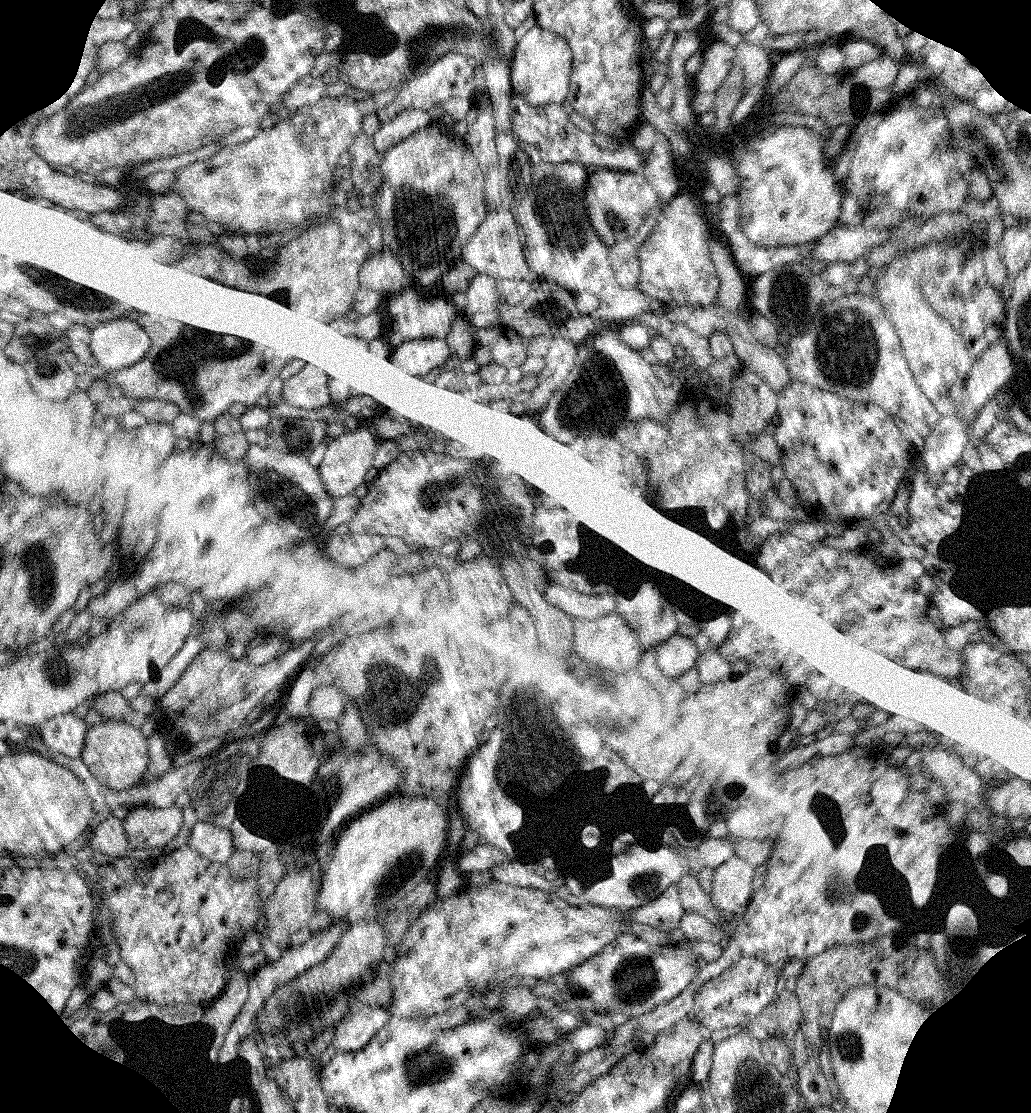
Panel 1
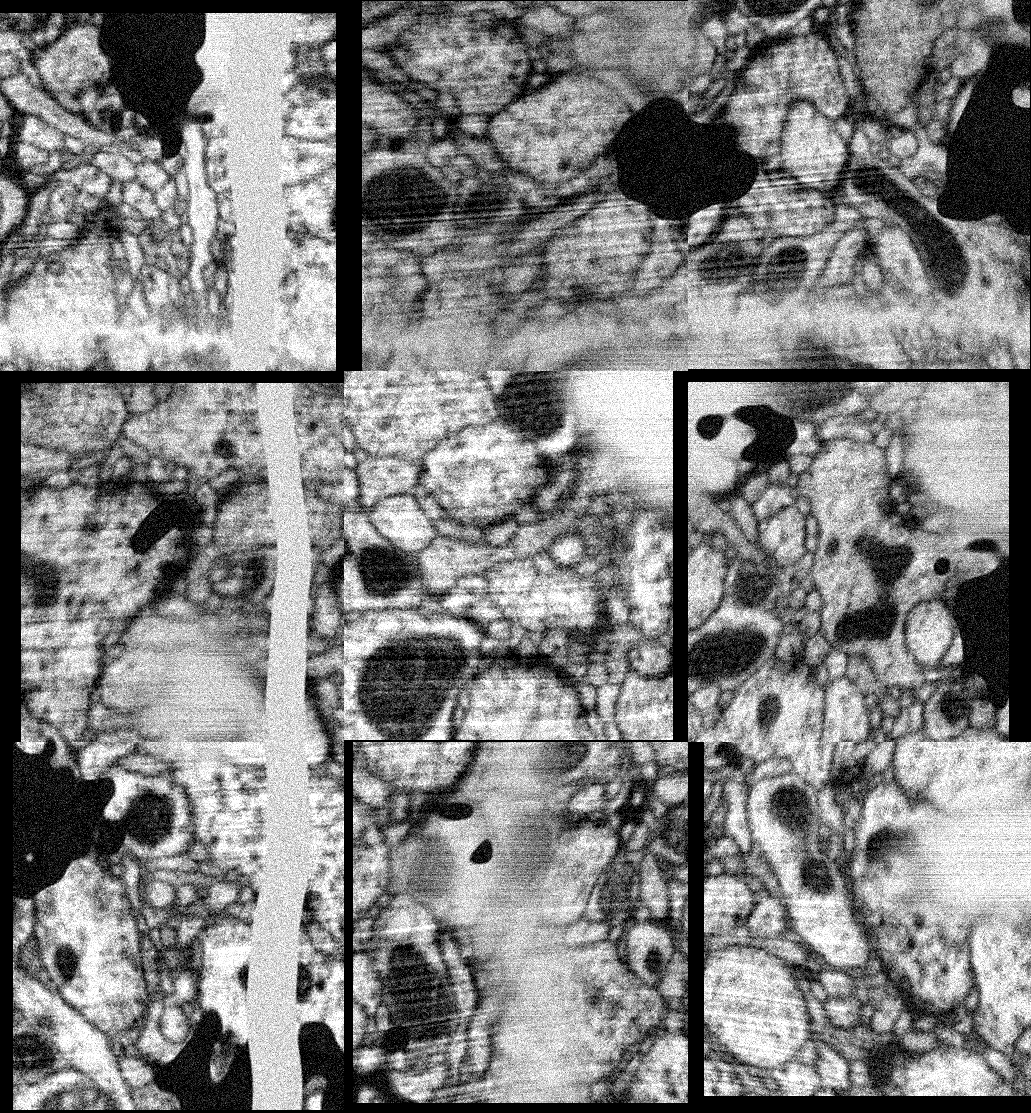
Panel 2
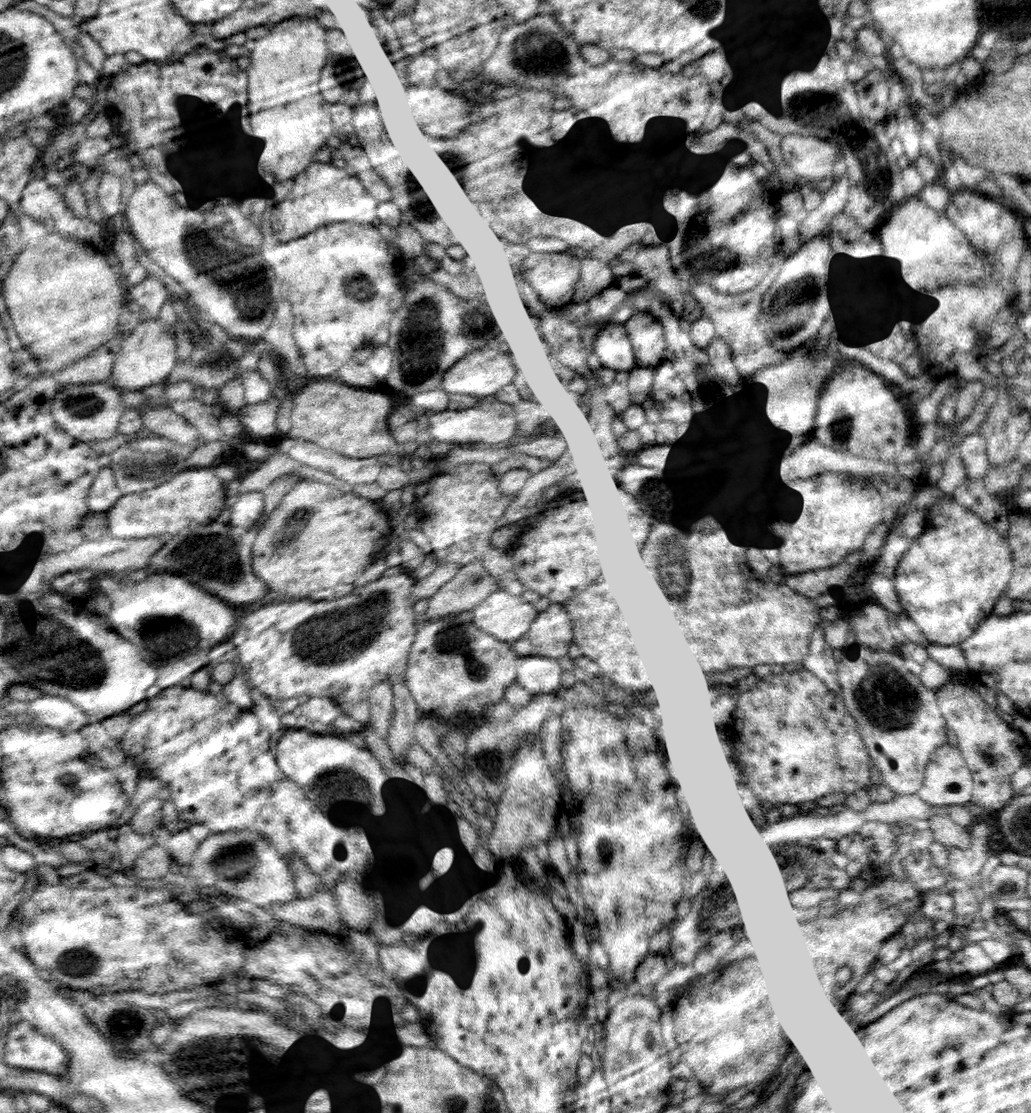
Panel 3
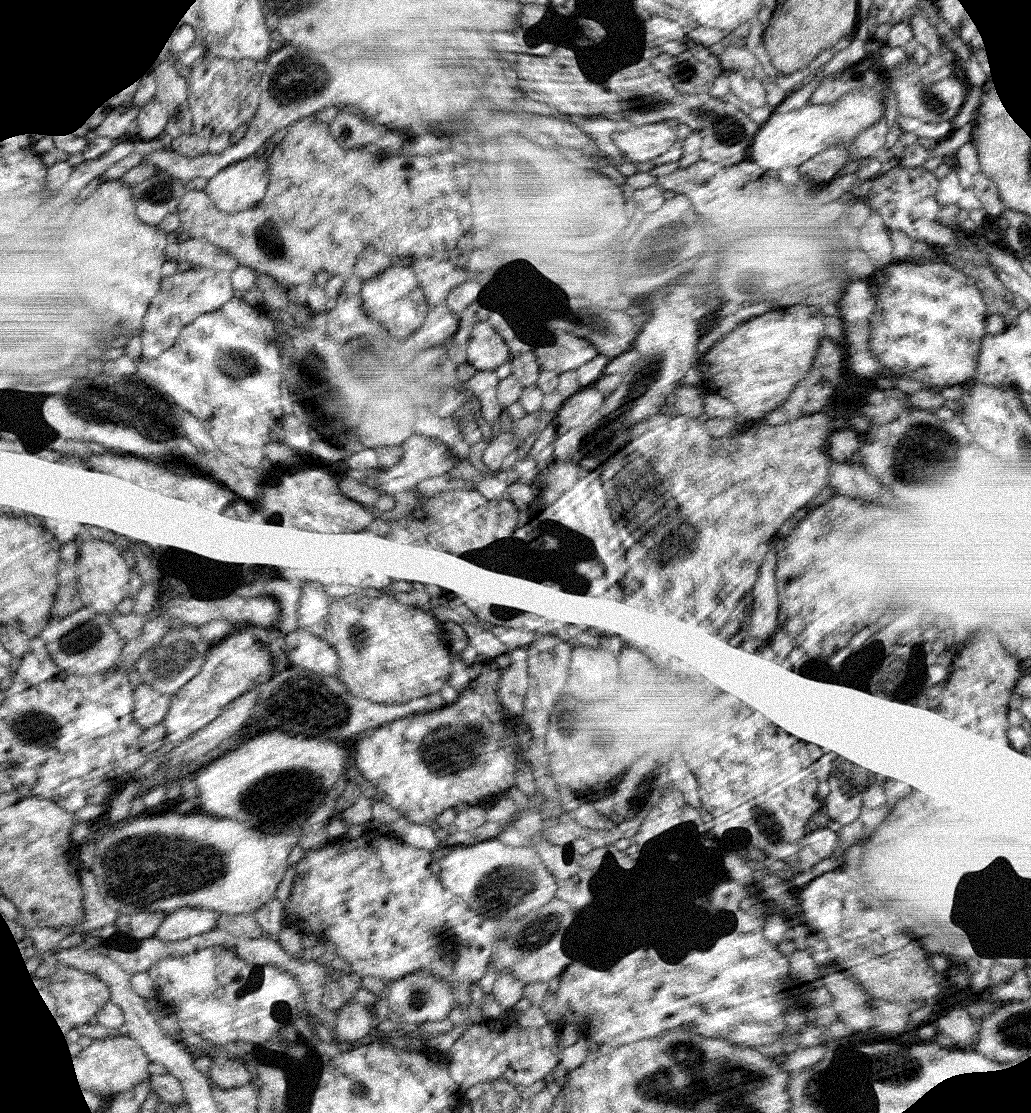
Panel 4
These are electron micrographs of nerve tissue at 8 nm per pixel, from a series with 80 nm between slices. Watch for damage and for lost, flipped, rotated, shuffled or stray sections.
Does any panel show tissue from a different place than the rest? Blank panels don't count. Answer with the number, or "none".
none

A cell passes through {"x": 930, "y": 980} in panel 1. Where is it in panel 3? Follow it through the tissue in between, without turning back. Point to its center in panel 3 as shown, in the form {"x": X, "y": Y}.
{"x": 476, "y": 1112}

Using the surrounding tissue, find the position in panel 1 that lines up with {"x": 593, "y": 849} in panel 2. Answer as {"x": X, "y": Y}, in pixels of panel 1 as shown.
{"x": 275, "y": 758}

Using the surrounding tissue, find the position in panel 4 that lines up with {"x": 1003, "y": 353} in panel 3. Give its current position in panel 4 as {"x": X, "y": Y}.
{"x": 884, "y": 154}

